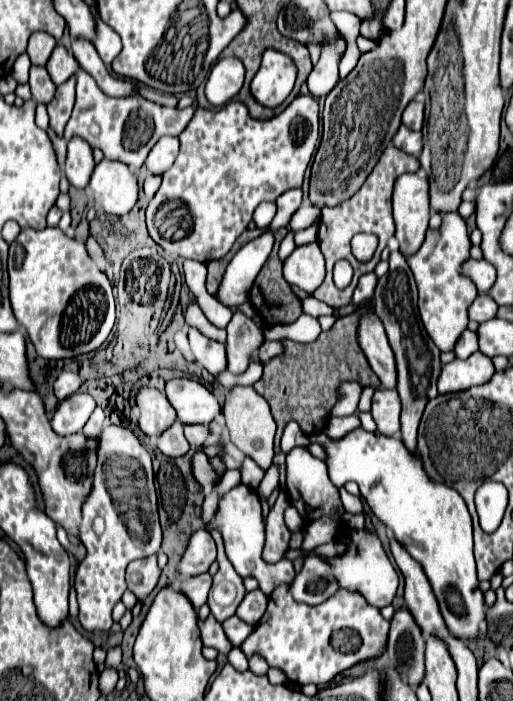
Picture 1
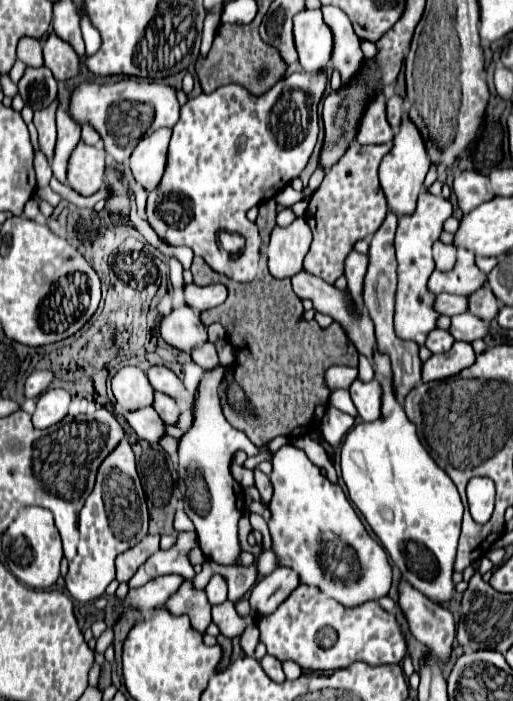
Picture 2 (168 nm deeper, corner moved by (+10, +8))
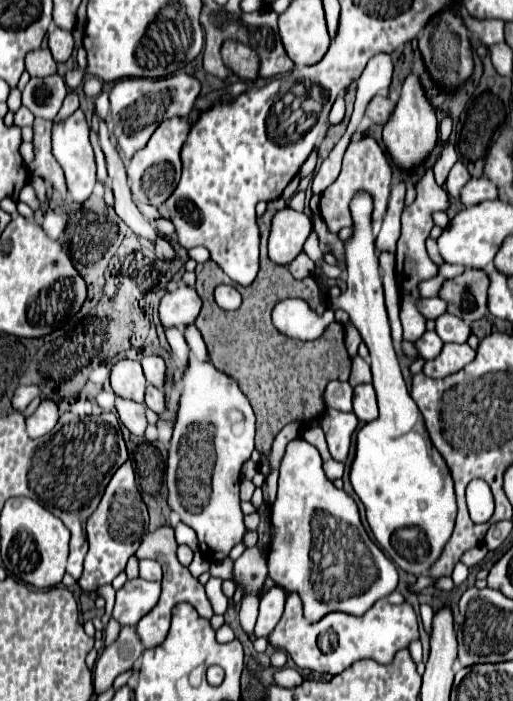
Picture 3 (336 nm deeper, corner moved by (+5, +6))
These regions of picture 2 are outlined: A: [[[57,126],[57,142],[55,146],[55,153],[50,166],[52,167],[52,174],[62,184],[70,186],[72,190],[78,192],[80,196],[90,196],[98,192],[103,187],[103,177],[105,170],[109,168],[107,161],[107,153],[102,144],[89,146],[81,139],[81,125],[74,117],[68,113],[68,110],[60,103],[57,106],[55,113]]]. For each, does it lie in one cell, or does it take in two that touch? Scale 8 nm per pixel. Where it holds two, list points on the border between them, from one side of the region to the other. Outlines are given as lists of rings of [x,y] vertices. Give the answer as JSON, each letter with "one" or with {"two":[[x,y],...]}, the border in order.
{"A":{"two":[[81,139],[70,151],[66,160],[65,176],[67,183]]}}

